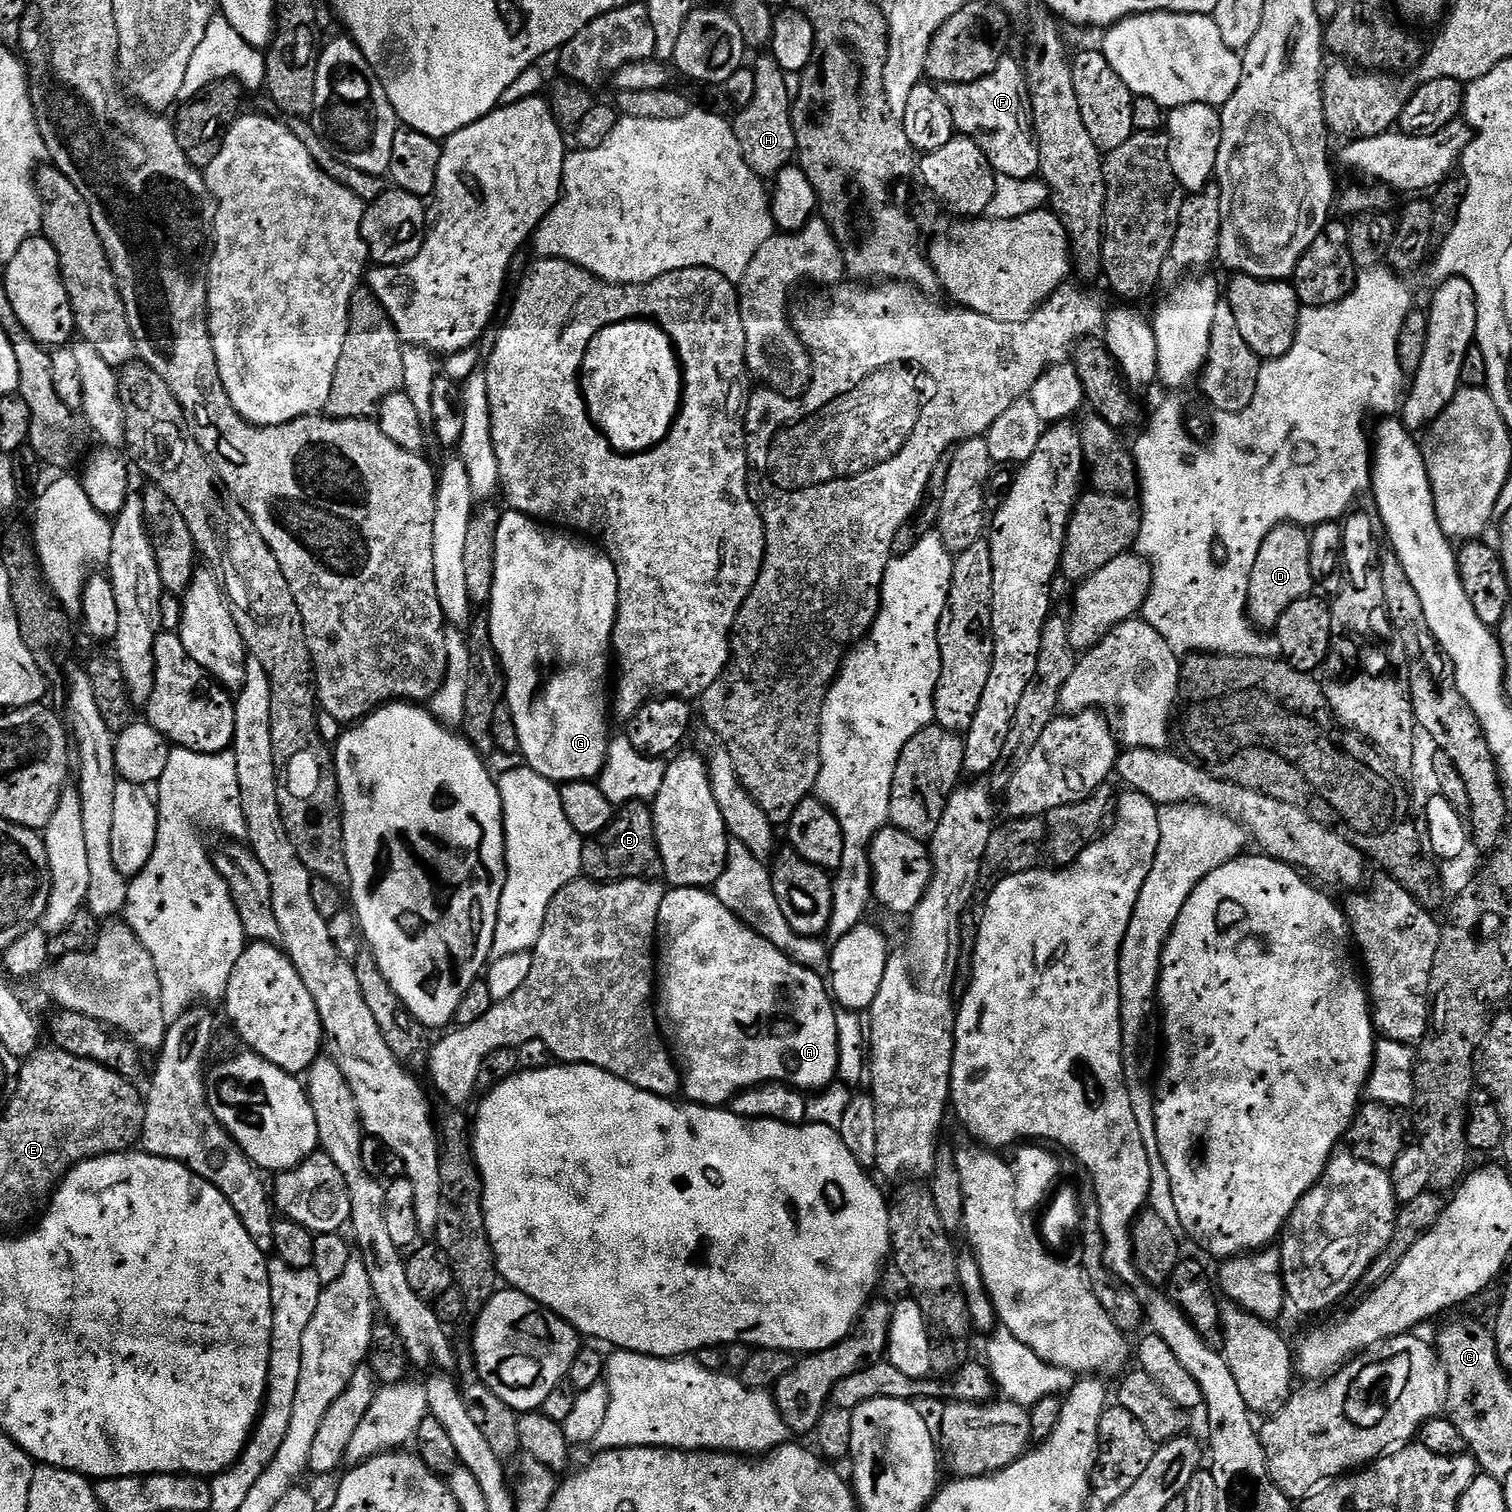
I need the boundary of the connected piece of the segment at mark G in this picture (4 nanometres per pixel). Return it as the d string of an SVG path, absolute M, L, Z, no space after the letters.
M508 510L503 513L498 522L498 534L494 542L494 570L492 571L492 599L486 605L488 636L492 640L492 649L496 652L504 678L504 694L510 714L514 718L514 726L518 726L518 742L520 755L527 767L533 768L542 778L551 780L553 784L569 784L575 780L595 781L604 768L604 759L608 753L608 716L610 720L610 696L604 693L604 679L610 668L610 653L612 652L612 631L616 625L616 610L618 600L618 574L612 565L607 552L601 550L595 543L569 534L564 530L553 530L533 517L522 512Z

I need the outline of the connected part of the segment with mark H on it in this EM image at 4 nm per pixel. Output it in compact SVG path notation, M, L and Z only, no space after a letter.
M769 75L769 80L764 80L764 78L757 79L756 96L751 104L741 111L744 113L740 116L740 124L738 123L738 135L740 143L744 145L744 156L748 160L748 165L761 178L775 178L782 169L789 167L793 163L794 157L798 152L796 147L796 126L794 123L794 96L788 93L787 86L776 76L779 75Z

